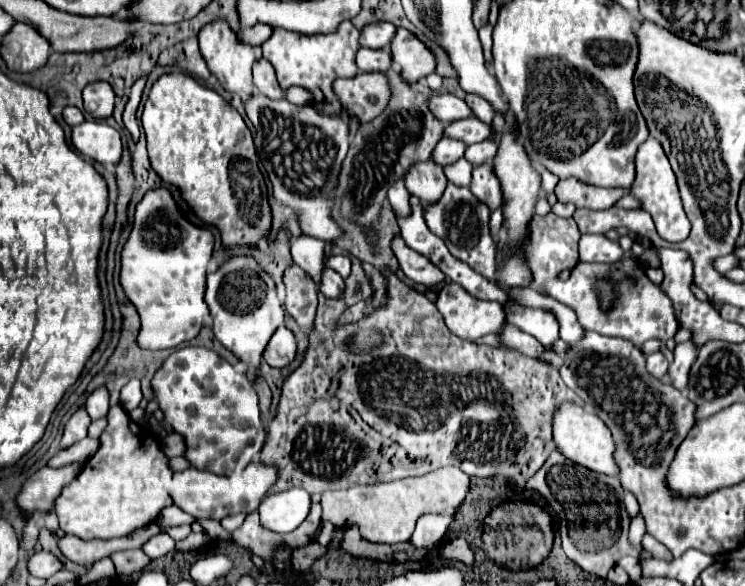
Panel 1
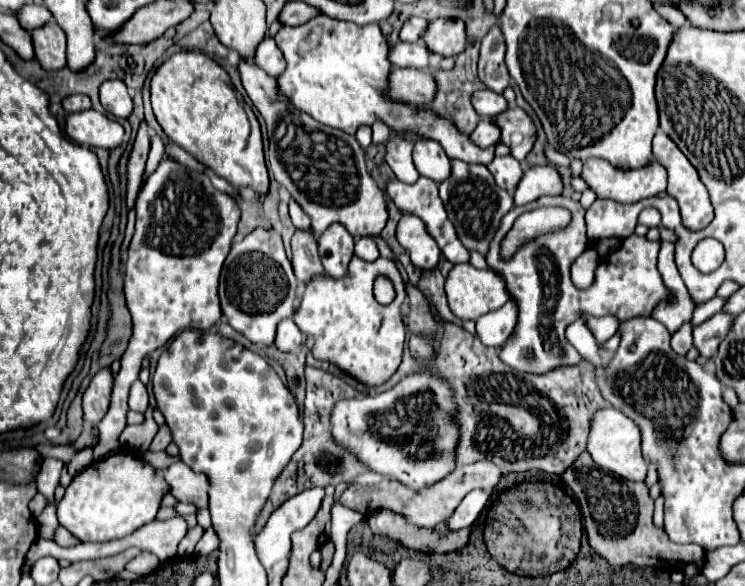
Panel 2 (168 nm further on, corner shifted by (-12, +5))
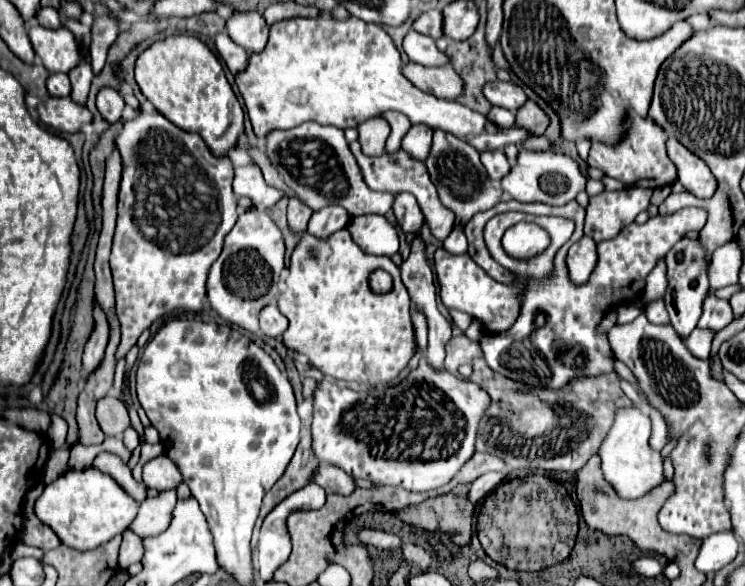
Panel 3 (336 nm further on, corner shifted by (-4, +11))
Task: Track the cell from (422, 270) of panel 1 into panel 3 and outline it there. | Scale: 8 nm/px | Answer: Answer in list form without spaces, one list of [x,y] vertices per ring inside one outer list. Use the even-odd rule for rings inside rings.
[[[408,192],[396,194],[392,210],[398,218],[398,224],[402,226],[402,230],[406,234],[410,234],[410,232],[420,234],[420,226],[424,224],[424,216],[422,216],[422,210],[412,194],[408,194]]]

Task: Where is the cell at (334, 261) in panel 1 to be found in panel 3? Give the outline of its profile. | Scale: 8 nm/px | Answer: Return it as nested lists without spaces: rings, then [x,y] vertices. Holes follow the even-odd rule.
[[[364,214],[350,220],[348,228],[356,244],[368,252],[378,256],[392,256],[398,252],[398,232],[396,228],[380,214]]]

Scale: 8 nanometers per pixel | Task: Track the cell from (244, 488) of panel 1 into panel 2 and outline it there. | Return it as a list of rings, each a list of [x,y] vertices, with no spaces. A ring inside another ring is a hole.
[[[176,462],[166,470],[166,482],[172,486],[172,496],[178,502],[190,502],[198,508],[208,508],[208,476],[202,472],[194,472],[184,466],[184,462]]]

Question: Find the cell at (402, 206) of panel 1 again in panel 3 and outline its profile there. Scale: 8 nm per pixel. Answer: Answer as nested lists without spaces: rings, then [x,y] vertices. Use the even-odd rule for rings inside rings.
[[[392,110],[384,112],[382,118],[388,120],[388,124],[392,128],[390,138],[388,138],[388,152],[396,152],[396,150],[400,150],[400,140],[404,136],[404,132],[408,132],[408,128],[410,128],[410,120],[404,114],[392,112]]]

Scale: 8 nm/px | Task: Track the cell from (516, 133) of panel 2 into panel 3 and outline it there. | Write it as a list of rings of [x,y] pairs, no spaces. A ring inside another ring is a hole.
[[[528,100],[528,104],[524,104],[524,108],[520,108],[520,112],[516,112],[516,126],[528,128],[528,132],[532,132],[534,136],[542,136],[546,132],[548,124],[550,124],[550,118],[532,100]]]

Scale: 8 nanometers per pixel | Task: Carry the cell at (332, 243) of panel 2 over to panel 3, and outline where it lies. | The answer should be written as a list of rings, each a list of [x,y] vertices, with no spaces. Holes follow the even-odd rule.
[[[326,206],[316,210],[310,216],[308,222],[308,232],[316,234],[316,236],[328,236],[340,228],[344,228],[348,224],[350,216],[342,206]]]

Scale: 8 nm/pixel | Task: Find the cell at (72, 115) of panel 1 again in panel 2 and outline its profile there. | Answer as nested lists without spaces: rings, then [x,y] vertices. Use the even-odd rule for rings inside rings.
[[[74,94],[72,98],[64,98],[62,106],[64,106],[64,110],[66,110],[66,112],[70,112],[70,114],[72,114],[72,112],[90,110],[90,108],[92,108],[90,98],[88,98],[88,96],[84,96],[84,94]]]

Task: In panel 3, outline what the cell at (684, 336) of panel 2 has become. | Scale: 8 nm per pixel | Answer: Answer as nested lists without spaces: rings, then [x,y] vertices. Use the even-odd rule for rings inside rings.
[[[684,238],[674,248],[666,254],[666,266],[668,266],[668,290],[664,296],[666,310],[670,314],[672,326],[678,336],[686,338],[698,324],[702,316],[702,304],[706,298],[706,292],[710,290],[710,280],[708,280],[708,268],[710,262],[706,258],[706,248],[698,242],[698,238]]]

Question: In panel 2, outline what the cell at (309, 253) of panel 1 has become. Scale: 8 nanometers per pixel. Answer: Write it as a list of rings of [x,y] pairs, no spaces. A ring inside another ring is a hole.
[[[290,200],[290,218],[298,230],[304,230],[304,232],[310,230],[310,218],[304,214],[304,210],[300,210],[300,206],[294,200]]]

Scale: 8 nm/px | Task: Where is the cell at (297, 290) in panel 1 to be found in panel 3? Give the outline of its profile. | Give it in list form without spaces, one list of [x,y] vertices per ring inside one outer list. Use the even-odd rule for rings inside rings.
[[[292,194],[290,196],[290,204],[288,204],[288,224],[290,224],[290,228],[294,232],[304,232],[306,226],[308,226],[310,214],[312,214],[312,210],[306,204],[302,204],[298,200],[298,196]]]

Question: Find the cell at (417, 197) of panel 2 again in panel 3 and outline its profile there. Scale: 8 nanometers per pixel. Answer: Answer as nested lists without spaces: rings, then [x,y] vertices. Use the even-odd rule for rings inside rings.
[[[352,142],[350,144],[350,150],[352,150],[352,154],[354,154],[354,158],[356,158],[362,174],[364,174],[364,182],[368,184],[368,188],[378,190],[378,192],[390,192],[390,194],[398,194],[398,192],[410,192],[410,194],[414,194],[414,198],[418,200],[418,204],[422,208],[422,214],[424,214],[424,218],[426,218],[432,234],[438,240],[444,240],[452,232],[452,228],[454,228],[454,212],[448,210],[440,202],[438,192],[436,192],[436,188],[434,188],[434,184],[432,184],[432,180],[428,176],[428,170],[426,170],[424,162],[412,158],[404,150],[398,150],[394,154],[382,154],[382,156],[372,158],[372,156],[366,156],[360,150],[360,142]]]

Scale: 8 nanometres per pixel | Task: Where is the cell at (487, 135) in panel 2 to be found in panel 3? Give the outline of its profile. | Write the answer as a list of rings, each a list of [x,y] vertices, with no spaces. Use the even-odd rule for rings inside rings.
[[[494,106],[492,112],[488,114],[488,118],[496,120],[496,124],[500,124],[500,128],[512,128],[516,122],[516,114],[506,108],[500,108],[500,106]]]

